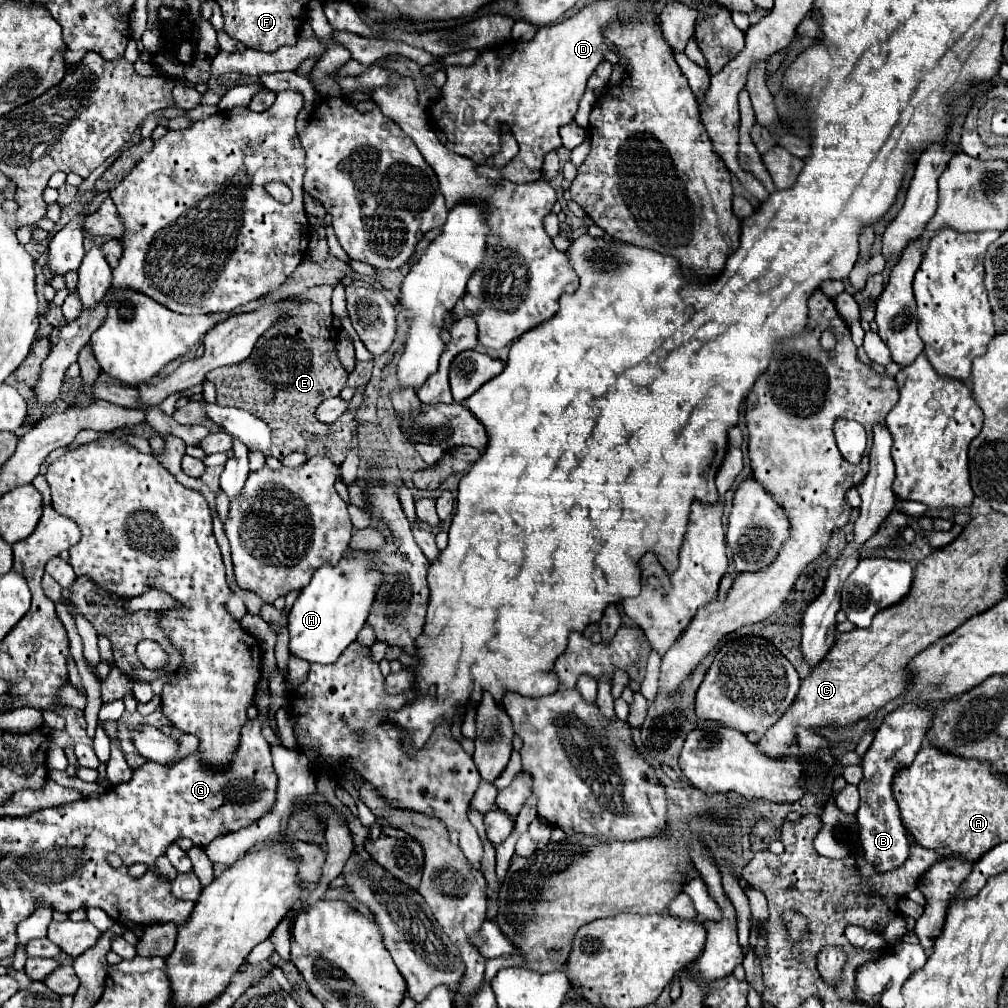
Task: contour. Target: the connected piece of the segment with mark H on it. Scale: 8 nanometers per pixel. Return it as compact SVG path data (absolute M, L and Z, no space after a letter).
M346 549L346 553L340 557L340 561L336 565L332 563L324 563L312 577L312 581L300 591L296 603L290 609L290 617L288 617L288 629L290 629L290 653L310 661L310 663L334 663L338 659L338 655L342 655L342 651L350 645L350 641L356 639L358 631L362 629L362 625L368 619L368 611L374 603L376 591L382 585L382 571L376 567L378 561L374 559L374 553L368 549Z

